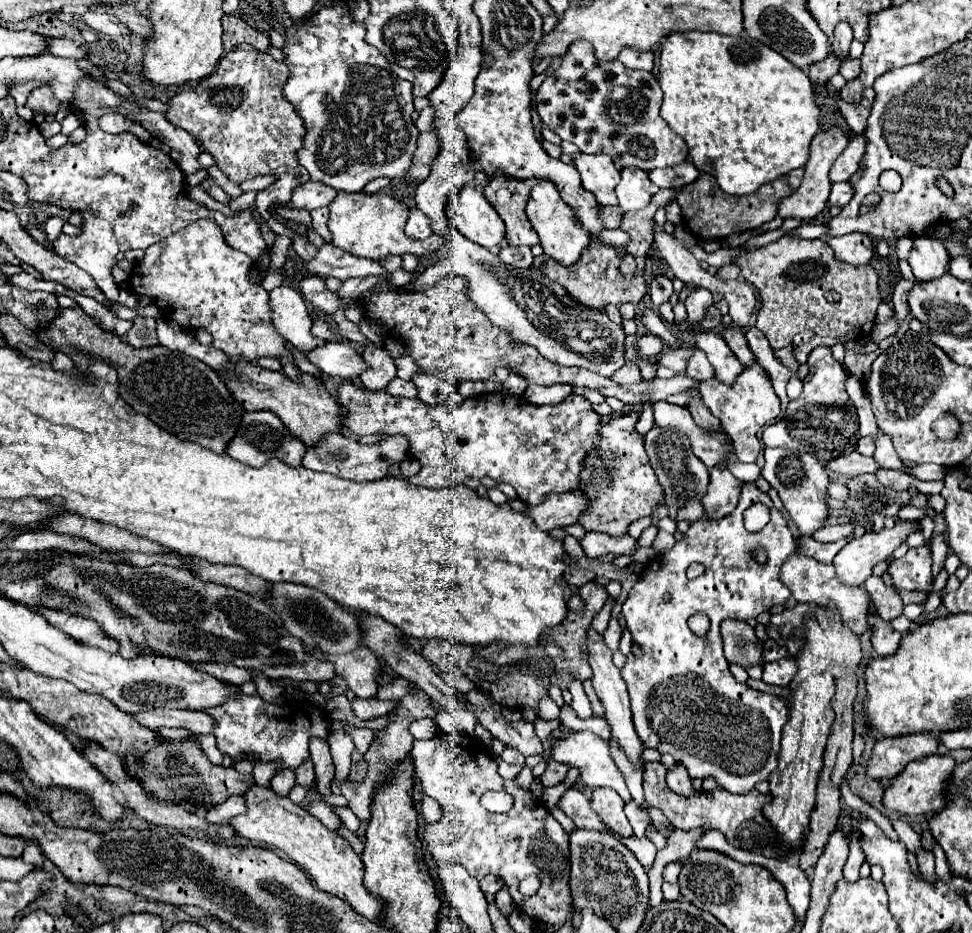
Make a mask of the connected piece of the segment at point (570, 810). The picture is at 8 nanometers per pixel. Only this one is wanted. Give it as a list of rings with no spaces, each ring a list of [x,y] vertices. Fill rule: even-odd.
[[[570,787],[562,799],[558,801],[558,807],[576,823],[578,829],[598,829],[598,831],[608,831],[604,827],[604,823],[600,821],[600,817],[594,813],[594,809],[590,807],[590,801],[588,797],[576,789],[576,787]]]

